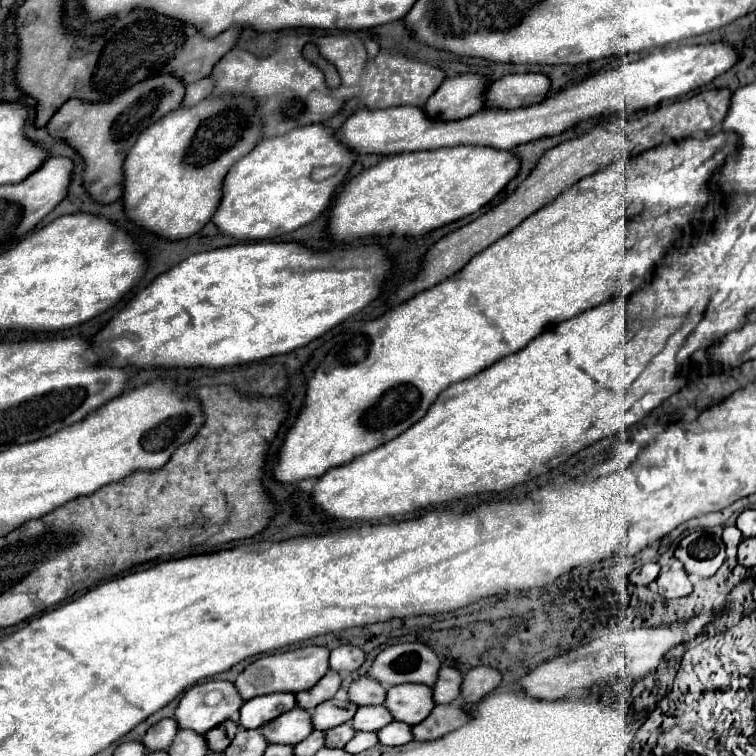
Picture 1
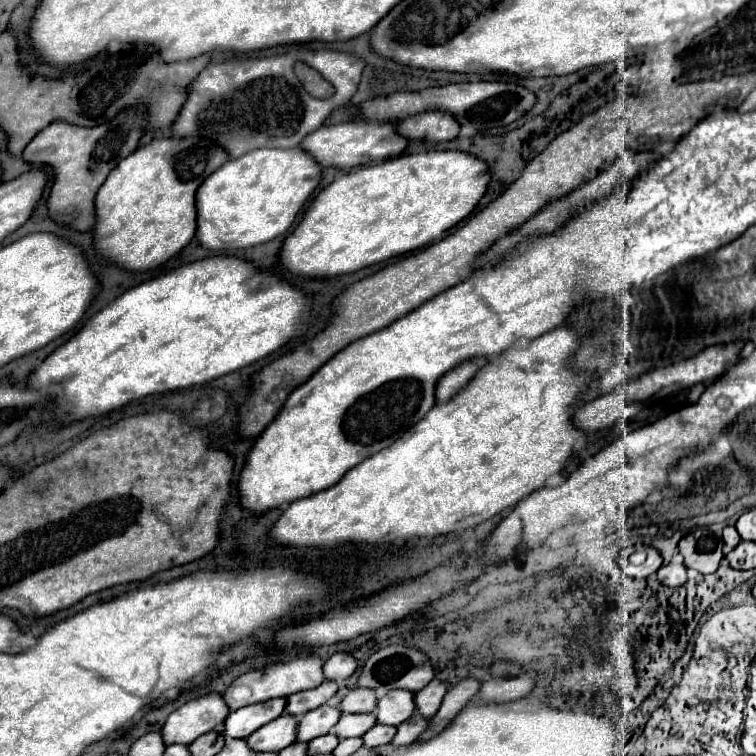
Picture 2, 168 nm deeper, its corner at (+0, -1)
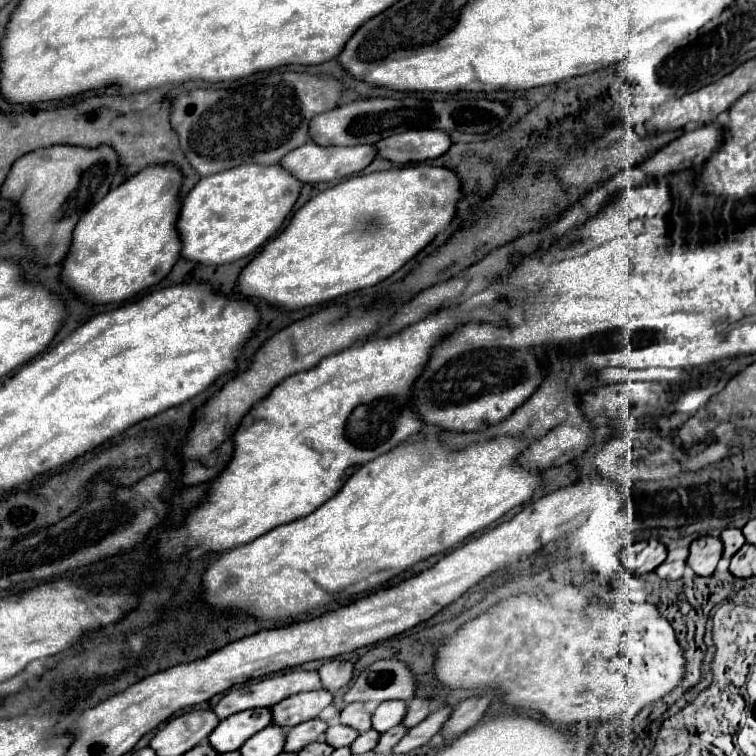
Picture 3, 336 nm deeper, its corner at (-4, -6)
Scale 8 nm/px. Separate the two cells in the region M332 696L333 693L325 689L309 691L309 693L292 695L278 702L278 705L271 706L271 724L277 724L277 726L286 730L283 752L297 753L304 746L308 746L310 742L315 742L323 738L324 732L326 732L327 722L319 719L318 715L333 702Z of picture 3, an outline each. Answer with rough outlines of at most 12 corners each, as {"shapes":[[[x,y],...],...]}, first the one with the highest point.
{"shapes":[[[322,689],[271,706],[272,723],[287,730],[319,718],[333,702]],[[319,718],[285,731],[283,752],[297,753],[323,738],[327,722]]]}

